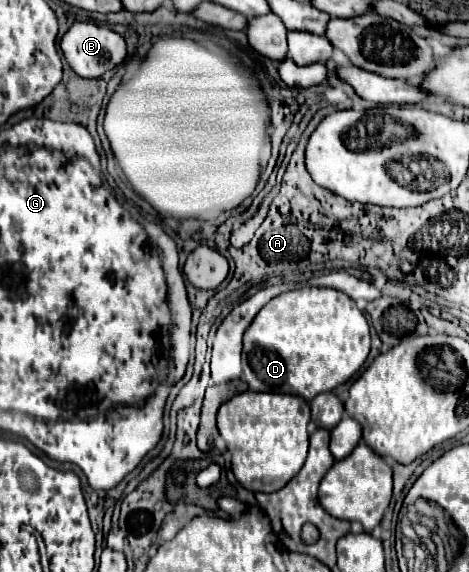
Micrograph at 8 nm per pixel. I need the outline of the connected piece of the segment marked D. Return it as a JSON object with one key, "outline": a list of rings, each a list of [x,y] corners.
{"outline":[[[304,287],[282,293],[262,307],[254,317],[252,325],[244,333],[242,369],[244,381],[252,391],[290,393],[312,401],[318,393],[326,393],[346,383],[354,373],[360,371],[370,353],[370,327],[364,313],[356,303],[342,291],[324,287]]]}

